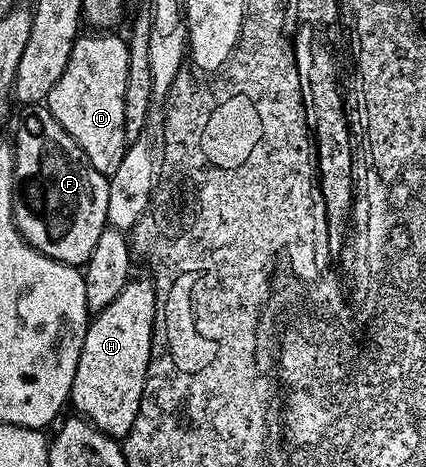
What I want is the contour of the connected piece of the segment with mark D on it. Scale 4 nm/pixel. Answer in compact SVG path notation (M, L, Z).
M86 32L74 41L72 56L68 56L68 68L64 68L64 76L56 80L52 92L45 100L52 116L76 140L78 147L88 156L92 168L107 176L120 168L120 160L124 160L127 148L124 132L124 84L128 80L128 42L125 37L117 38L114 32Z

